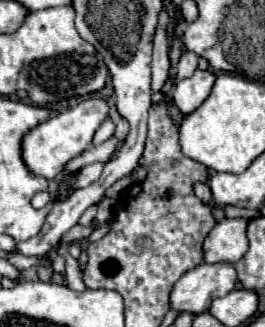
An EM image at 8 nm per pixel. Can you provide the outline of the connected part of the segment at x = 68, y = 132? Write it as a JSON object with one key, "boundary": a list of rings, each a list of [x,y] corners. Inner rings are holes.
{"boundary":[[[84,99],[76,107],[70,107],[34,127],[22,141],[22,157],[28,169],[34,175],[42,175],[46,179],[52,179],[62,173],[66,161],[80,155],[92,143],[94,131],[108,119],[108,111],[110,107],[104,99]]]}

